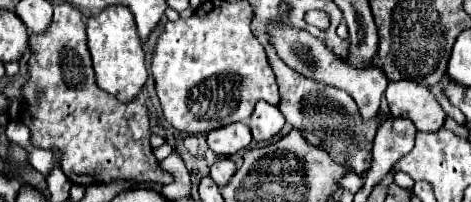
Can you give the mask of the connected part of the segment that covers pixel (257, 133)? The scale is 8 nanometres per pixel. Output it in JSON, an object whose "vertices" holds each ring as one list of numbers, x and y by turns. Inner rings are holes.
{"vertices":[[265,100,255,104,255,110,253,110,251,120,249,120,253,140,263,142,263,140,273,138,283,128,283,124,285,124,285,118,277,106,267,104]]}

